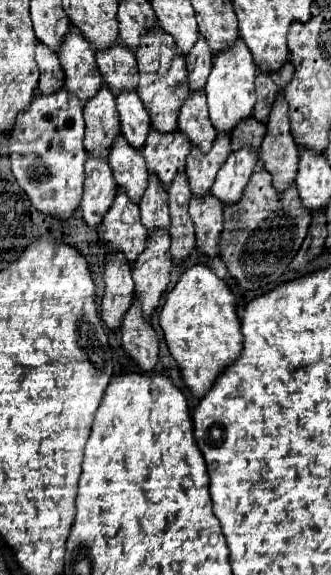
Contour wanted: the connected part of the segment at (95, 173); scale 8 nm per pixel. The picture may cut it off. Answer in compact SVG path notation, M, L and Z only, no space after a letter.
M88 158L84 196L80 208L90 228L98 228L102 224L102 218L110 210L114 196L116 184L108 162L100 162L100 158Z

